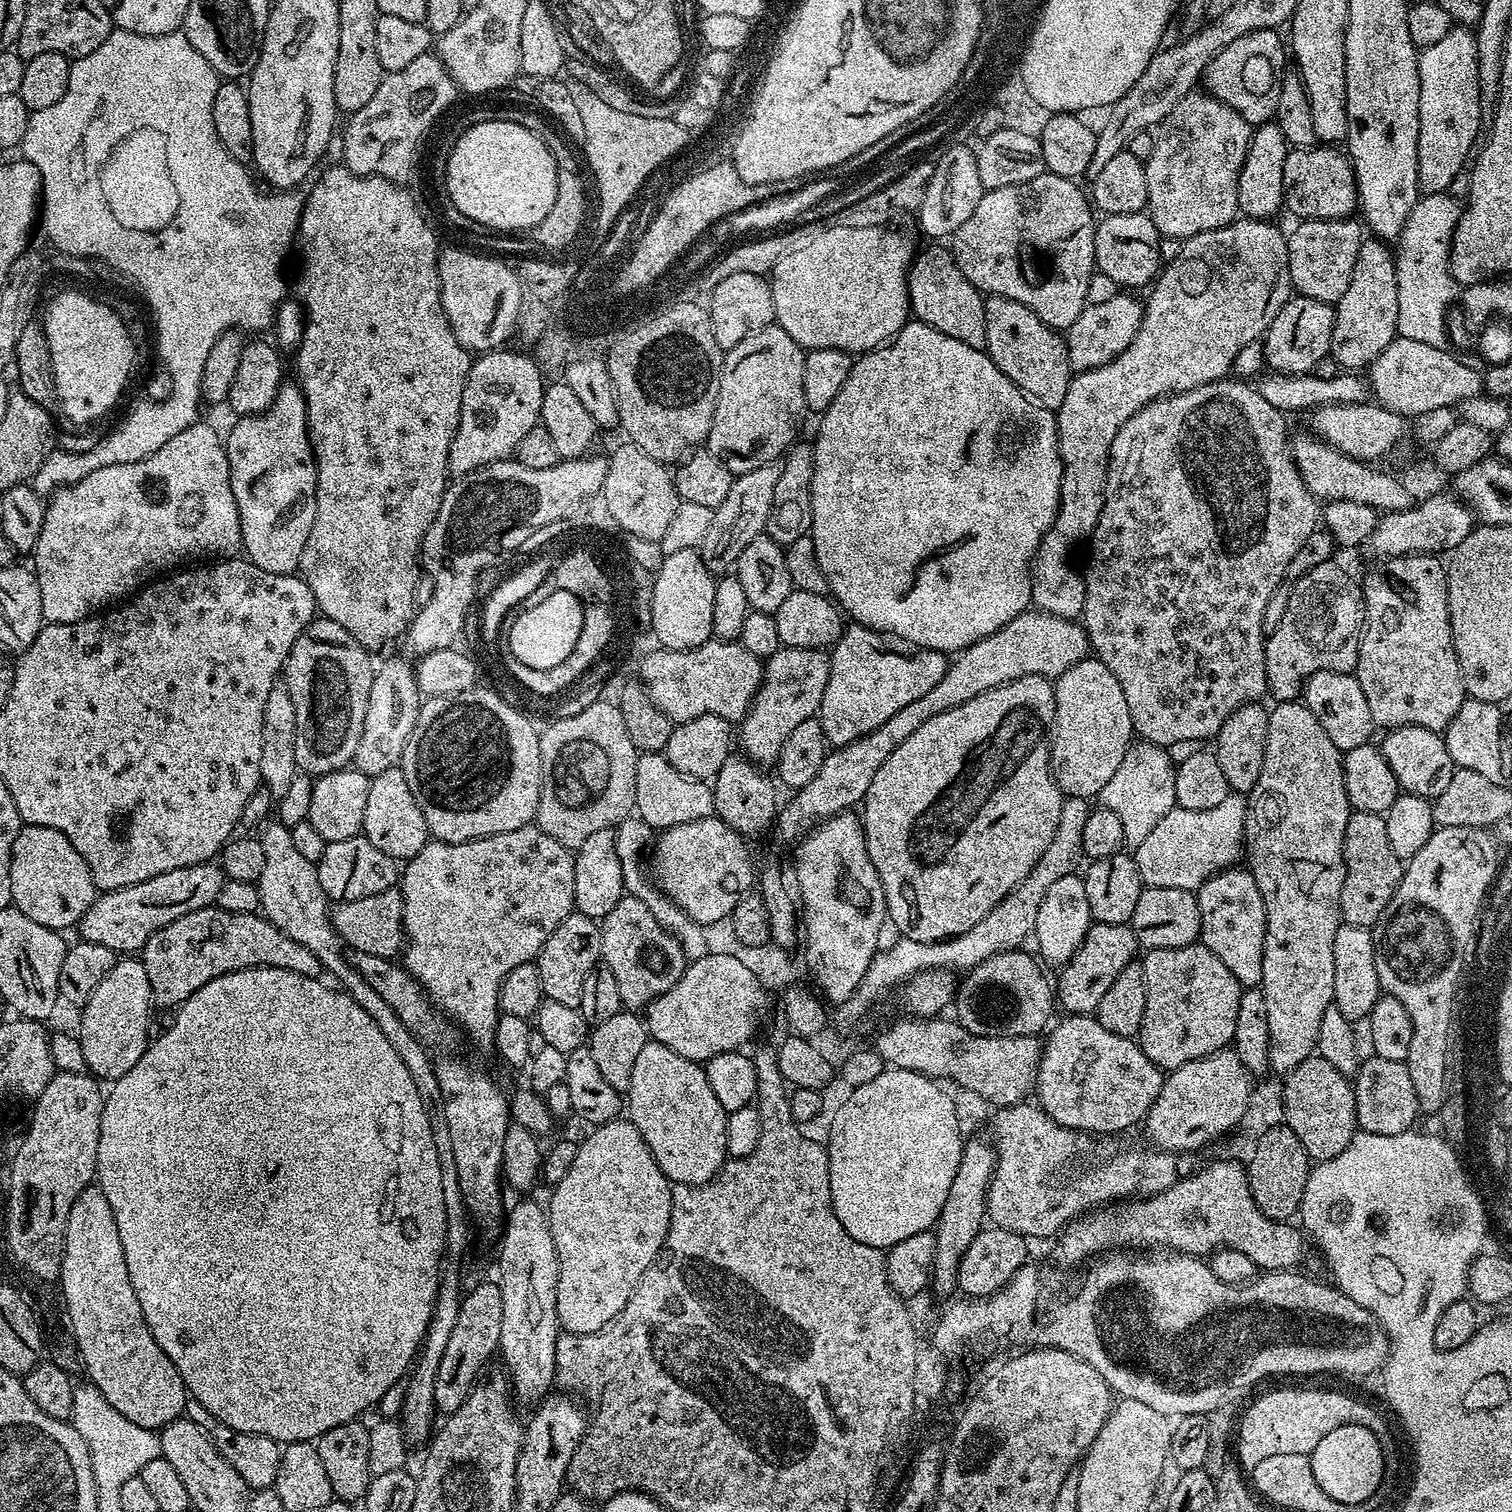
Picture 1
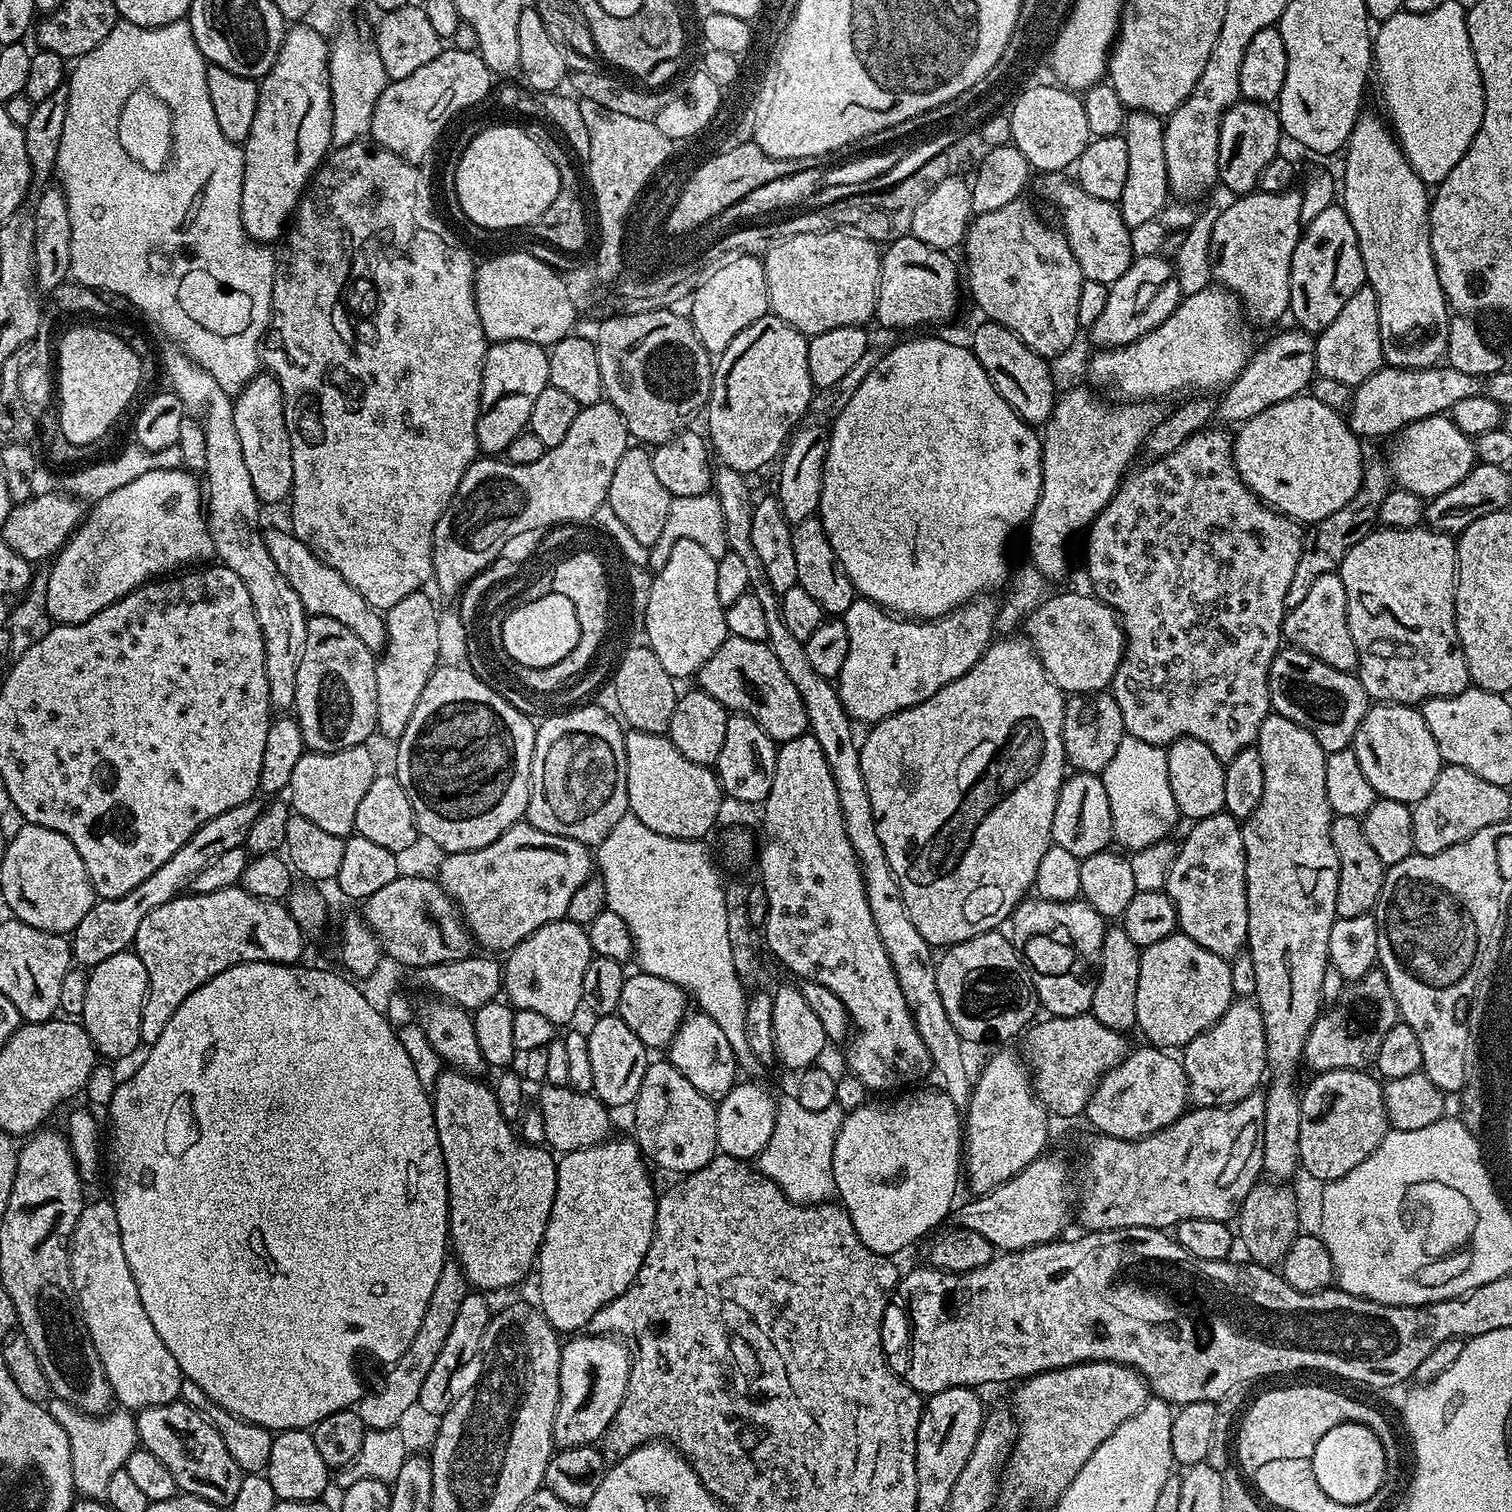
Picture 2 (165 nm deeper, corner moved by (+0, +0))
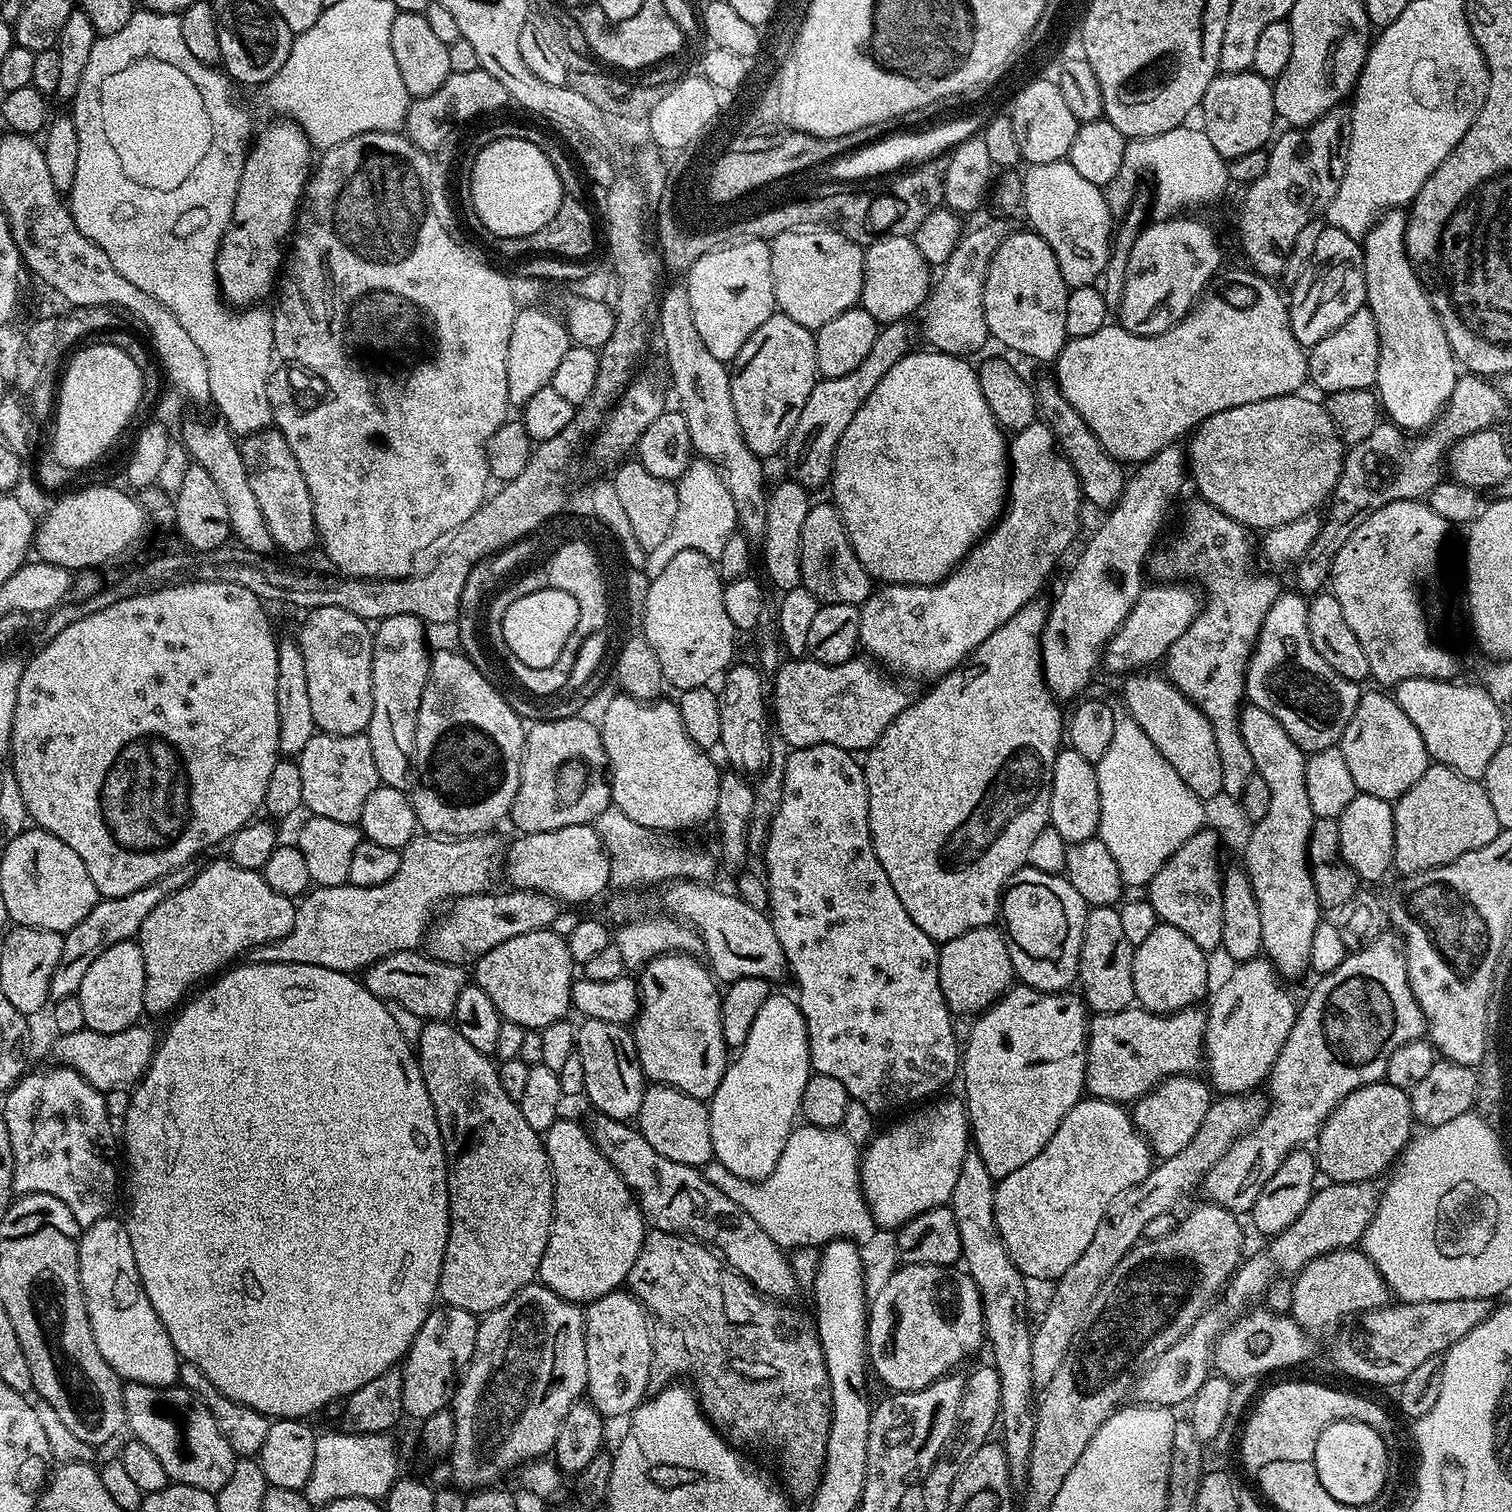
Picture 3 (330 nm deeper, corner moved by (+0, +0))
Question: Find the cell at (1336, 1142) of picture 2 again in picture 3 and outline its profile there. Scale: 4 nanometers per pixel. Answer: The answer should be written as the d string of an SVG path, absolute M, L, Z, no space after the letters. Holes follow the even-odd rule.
M1387 1082L1367 1084L1342 1098L1338 1107L1324 1119L1316 1139L1317 1169L1329 1181L1375 1181L1379 1172L1387 1173L1413 1139L1412 1098L1405 1089Z

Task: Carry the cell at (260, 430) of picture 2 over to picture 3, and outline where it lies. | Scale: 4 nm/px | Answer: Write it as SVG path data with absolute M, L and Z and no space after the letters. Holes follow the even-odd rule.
M269 426L262 432L243 437L240 453L250 478L250 490L254 490L254 498L258 498L258 510L262 510L262 518L266 518L269 534L279 551L304 552L311 544L315 545L318 537L312 495L306 490L306 478L302 478L298 458L294 458L280 429Z

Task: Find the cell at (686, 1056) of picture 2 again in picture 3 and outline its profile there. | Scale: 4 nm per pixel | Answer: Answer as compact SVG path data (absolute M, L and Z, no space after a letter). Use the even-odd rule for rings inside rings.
M666 952L643 965L638 976L642 1011L634 1021L634 1039L640 1069L649 1081L708 1102L724 1081L730 1049L722 1034L721 989L716 989L713 973L696 959L692 954Z

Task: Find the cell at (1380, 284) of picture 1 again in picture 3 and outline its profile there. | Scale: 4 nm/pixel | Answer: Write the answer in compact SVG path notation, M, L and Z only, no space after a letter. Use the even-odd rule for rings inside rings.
M1367 306L1354 310L1338 330L1326 334L1307 353L1308 380L1316 383L1324 394L1338 390L1371 389L1376 383L1378 358L1380 357L1380 339L1374 314Z

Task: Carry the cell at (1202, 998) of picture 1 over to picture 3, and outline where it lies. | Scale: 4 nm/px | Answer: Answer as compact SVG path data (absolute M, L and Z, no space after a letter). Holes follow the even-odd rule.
M1156 923L1152 933L1141 944L1135 945L1132 953L1135 1003L1147 1012L1161 1014L1199 1005L1200 999L1209 995L1208 960L1202 949L1194 946L1178 926Z

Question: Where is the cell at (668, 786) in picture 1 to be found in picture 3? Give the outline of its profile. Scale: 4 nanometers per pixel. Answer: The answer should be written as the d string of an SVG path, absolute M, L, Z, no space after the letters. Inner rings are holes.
M616 694L604 712L604 721L598 727L604 748L608 751L612 804L638 826L657 833L672 832L675 828L692 828L703 820L711 821L718 806L718 786L721 769L711 760L709 753L699 748L682 726L679 703L665 698L655 702L635 700L633 696Z

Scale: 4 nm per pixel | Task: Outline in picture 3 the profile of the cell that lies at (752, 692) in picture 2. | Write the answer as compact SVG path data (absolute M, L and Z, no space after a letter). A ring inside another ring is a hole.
M788 658L776 669L771 677L773 680L770 680L770 712L774 717L775 731L787 742L789 749L833 744L849 750L867 750L876 743L886 726L890 726L890 722L908 708L910 696L904 693L903 686L895 684L891 680L893 677L881 671L871 659L860 659L853 658L841 664L823 664L811 658Z

